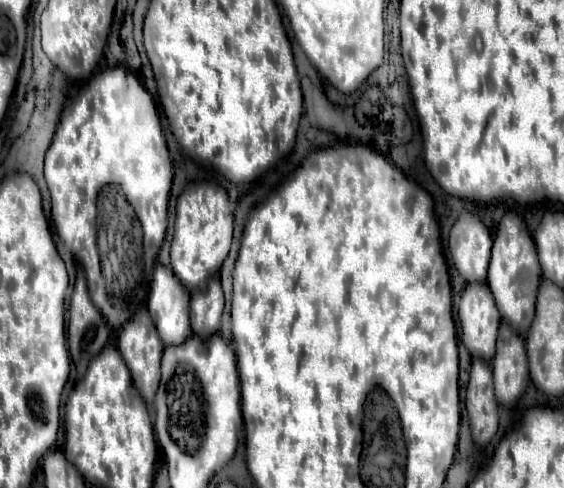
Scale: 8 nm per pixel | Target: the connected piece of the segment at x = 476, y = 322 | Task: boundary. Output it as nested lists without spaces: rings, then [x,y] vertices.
[[[469,283],[459,303],[463,343],[471,355],[493,359],[501,315],[487,283]]]

